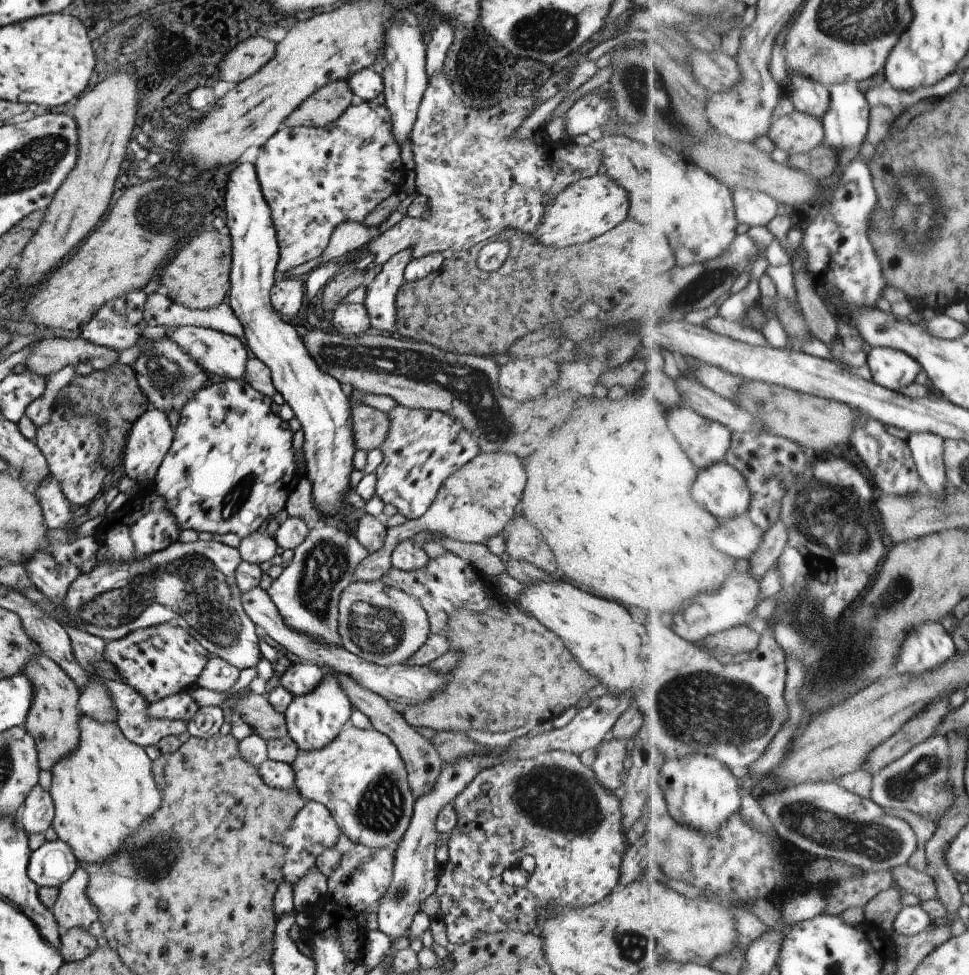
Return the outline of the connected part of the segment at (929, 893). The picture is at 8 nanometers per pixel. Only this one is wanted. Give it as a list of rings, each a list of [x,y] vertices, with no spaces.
[[[909,864],[893,867],[891,870],[895,885],[903,893],[917,895],[922,901],[937,899],[937,887],[934,878],[926,870],[916,870]]]

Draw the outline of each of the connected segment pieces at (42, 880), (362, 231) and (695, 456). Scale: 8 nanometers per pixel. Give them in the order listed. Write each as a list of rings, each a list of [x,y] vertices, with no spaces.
[[[56,839],[45,841],[30,852],[26,873],[38,888],[55,888],[63,884],[77,867],[78,861],[69,846]]]
[[[395,209],[380,224],[375,226],[366,226],[357,221],[341,221],[335,230],[331,231],[325,250],[318,256],[316,267],[329,261],[337,261],[340,257],[355,251],[363,244],[367,244],[373,237],[397,224],[405,216],[405,211]]]
[[[671,401],[670,425],[683,449],[699,469],[725,461],[732,443],[732,430],[709,421],[692,409]]]

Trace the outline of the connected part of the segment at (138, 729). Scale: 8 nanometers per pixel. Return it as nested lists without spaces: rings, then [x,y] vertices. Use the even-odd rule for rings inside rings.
[[[103,679],[100,684],[109,695],[109,699],[114,709],[114,723],[123,733],[123,736],[134,742],[137,746],[145,748],[145,746],[156,745],[157,741],[164,736],[176,736],[186,730],[186,723],[183,719],[150,719],[146,715],[146,706],[148,705],[144,698],[138,692],[135,692],[129,685],[121,682],[121,680]]]

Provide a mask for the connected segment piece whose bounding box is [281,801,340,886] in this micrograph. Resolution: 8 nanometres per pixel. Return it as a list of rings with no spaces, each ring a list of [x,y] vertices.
[[[306,801],[293,818],[287,834],[283,835],[285,854],[281,869],[282,880],[294,886],[300,877],[307,874],[309,869],[314,868],[315,858],[323,850],[335,846],[339,833],[340,830],[331,818],[331,814],[323,805],[315,801]]]

